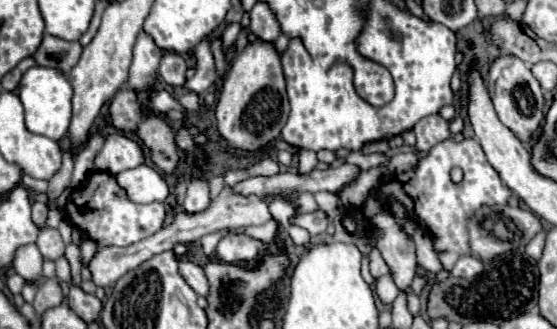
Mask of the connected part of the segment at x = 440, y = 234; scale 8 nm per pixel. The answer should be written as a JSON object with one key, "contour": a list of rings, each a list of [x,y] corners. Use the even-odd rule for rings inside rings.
{"contour":[[[448,137],[436,143],[428,151],[428,155],[422,157],[414,169],[410,169],[410,173],[402,173],[398,179],[390,177],[382,185],[378,185],[374,189],[374,195],[382,203],[382,211],[386,213],[390,211],[392,203],[402,203],[406,215],[426,229],[442,267],[450,271],[462,255],[472,253],[468,245],[468,221],[474,217],[474,213],[482,205],[508,203],[512,191],[502,183],[496,169],[492,169],[492,165],[486,161],[486,155],[476,139],[464,137],[462,141],[454,141],[454,137]],[[452,167],[460,167],[464,171],[460,183],[454,183],[450,179]]]}

